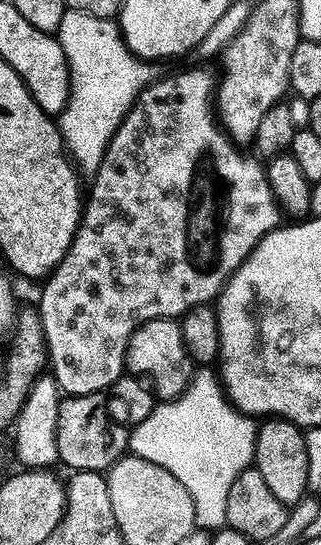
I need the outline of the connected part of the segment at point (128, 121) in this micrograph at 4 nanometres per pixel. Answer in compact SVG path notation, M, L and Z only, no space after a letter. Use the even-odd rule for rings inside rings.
M192 68L189 72L180 72L177 76L168 76L157 79L149 88L144 89L136 105L128 112L128 116L122 122L122 126L114 134L106 154L102 158L100 169L96 171L92 184L92 197L87 197L86 203L82 208L80 218L80 228L76 232L74 242L66 254L66 258L56 268L51 276L47 277L43 285L44 293L40 296L40 305L38 311L40 321L44 327L44 337L48 343L48 359L50 361L50 372L55 377L57 386L65 397L70 396L89 396L99 392L107 393L115 389L116 383L126 375L128 367L128 343L132 341L132 336L138 328L141 328L146 322L155 320L175 320L188 315L194 308L207 305L215 301L224 287L220 284L220 272L212 272L212 252L216 248L208 248L208 236L192 236L192 232L200 232L200 204L208 204L208 200L200 200L200 196L188 196L188 188L200 180L200 152L204 156L228 156L228 164L232 168L240 168L240 160L245 156L239 147L234 143L231 136L224 131L214 115L214 97L218 92L218 80L211 76L204 68ZM148 108L156 109L148 116Z

